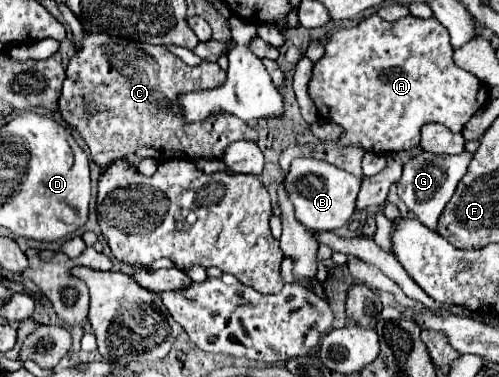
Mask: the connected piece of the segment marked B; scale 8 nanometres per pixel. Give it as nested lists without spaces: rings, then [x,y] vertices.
[[[296,158],[290,164],[290,170],[284,178],[284,188],[288,192],[290,202],[294,204],[296,218],[308,230],[328,230],[328,232],[342,228],[352,218],[360,184],[362,178],[352,176],[342,168],[336,168],[328,162],[314,158]]]

